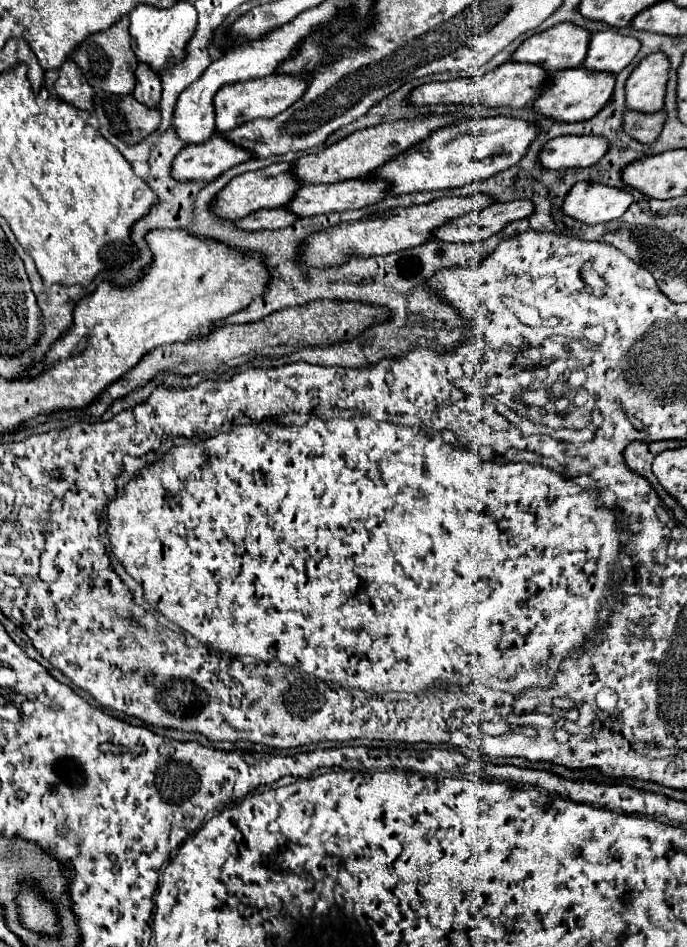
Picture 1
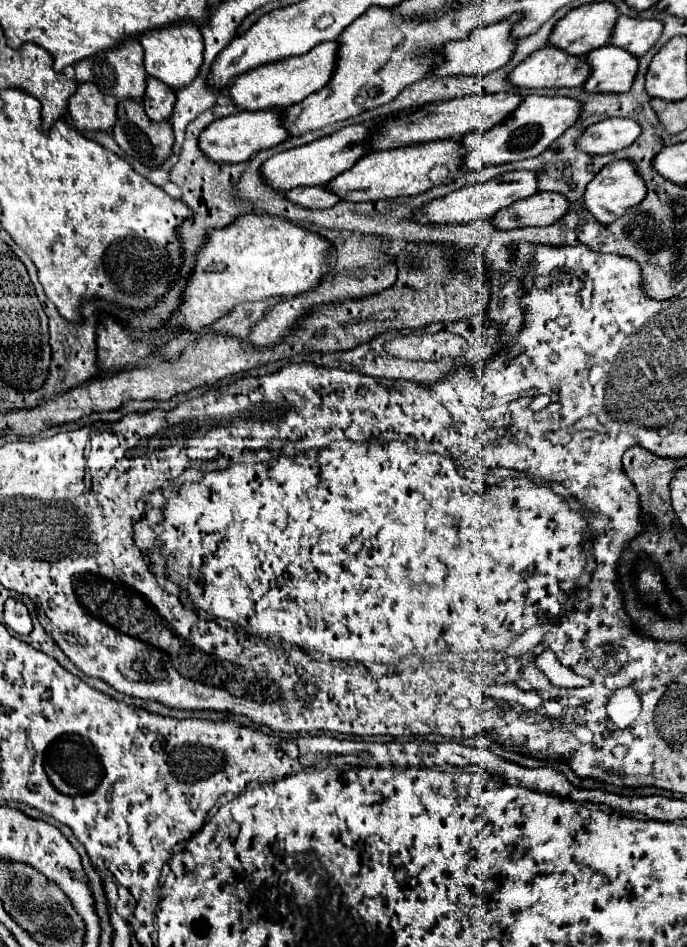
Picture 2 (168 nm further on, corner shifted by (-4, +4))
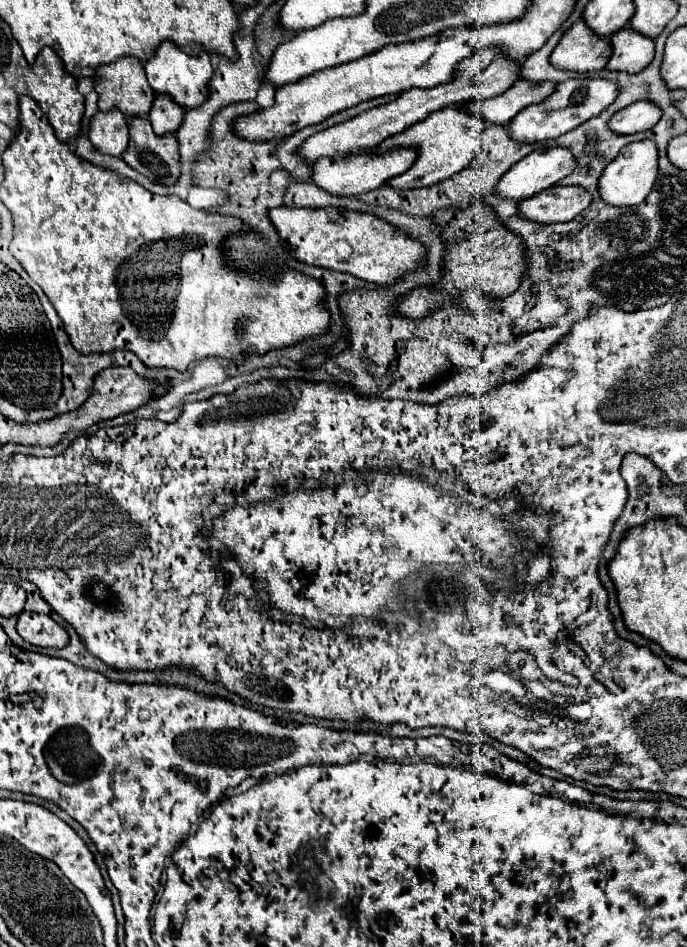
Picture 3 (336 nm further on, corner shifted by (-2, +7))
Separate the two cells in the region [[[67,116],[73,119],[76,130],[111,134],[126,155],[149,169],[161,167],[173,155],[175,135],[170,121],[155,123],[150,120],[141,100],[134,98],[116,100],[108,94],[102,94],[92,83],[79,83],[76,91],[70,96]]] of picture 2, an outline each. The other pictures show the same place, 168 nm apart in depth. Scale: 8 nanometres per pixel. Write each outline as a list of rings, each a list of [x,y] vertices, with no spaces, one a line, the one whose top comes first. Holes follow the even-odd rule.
[[[92,83],[77,84],[70,96],[67,116],[74,121],[76,130],[111,134],[117,120],[118,100],[102,94]]]
[[[124,98],[118,100],[116,125],[111,131],[112,137],[116,141],[119,148],[130,158],[139,161],[149,169],[157,169],[167,162],[167,159],[173,155],[173,145],[175,135],[169,120],[153,122],[146,115],[141,100],[134,98]]]

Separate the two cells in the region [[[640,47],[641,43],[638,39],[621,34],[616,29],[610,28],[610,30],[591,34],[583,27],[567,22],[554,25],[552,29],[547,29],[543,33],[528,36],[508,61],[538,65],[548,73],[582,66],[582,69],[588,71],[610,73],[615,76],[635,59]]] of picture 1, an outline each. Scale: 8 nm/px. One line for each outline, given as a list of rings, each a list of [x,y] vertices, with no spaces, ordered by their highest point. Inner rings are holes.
[[[564,23],[554,25],[552,29],[547,29],[543,33],[528,36],[526,41],[512,53],[509,62],[530,63],[538,65],[548,73],[560,71],[561,69],[574,69],[581,67],[584,62],[588,50],[588,42],[590,42],[591,33],[572,23]]]
[[[616,29],[593,33],[582,69],[614,76],[635,59],[641,43],[633,36],[626,36]]]

